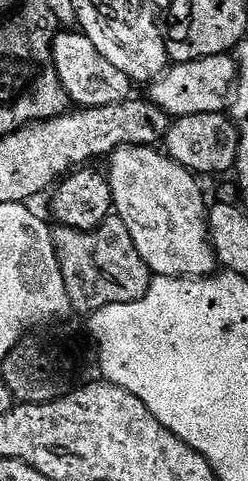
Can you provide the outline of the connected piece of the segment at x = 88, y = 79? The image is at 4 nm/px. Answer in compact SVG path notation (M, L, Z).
M61 30L57 32L52 43L54 66L58 70L58 78L64 89L68 91L68 99L80 108L101 108L114 106L118 102L129 99L133 95L134 82L118 66L106 62L102 54L90 42L90 38L79 30Z

